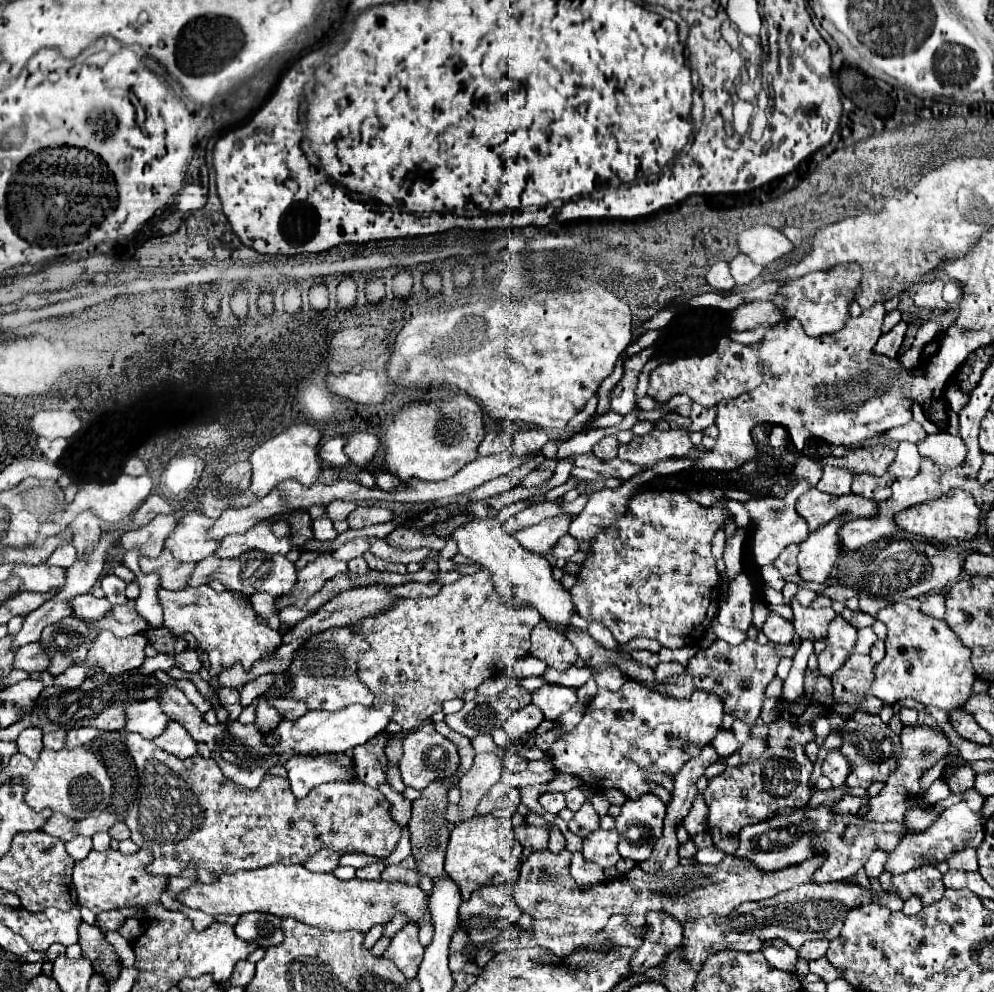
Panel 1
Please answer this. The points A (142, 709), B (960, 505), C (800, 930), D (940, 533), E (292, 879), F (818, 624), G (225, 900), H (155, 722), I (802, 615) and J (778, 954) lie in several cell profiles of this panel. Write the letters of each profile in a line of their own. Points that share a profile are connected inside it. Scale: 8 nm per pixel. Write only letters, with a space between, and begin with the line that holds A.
A H
B D
C
E G
F I
J

